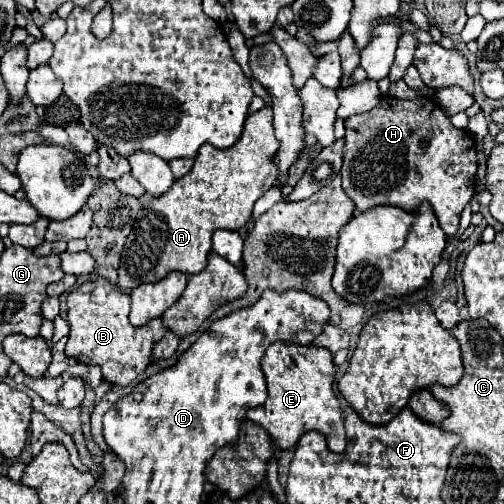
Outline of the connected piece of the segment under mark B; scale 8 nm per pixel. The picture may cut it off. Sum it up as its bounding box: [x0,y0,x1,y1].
[65,276,167,386]

